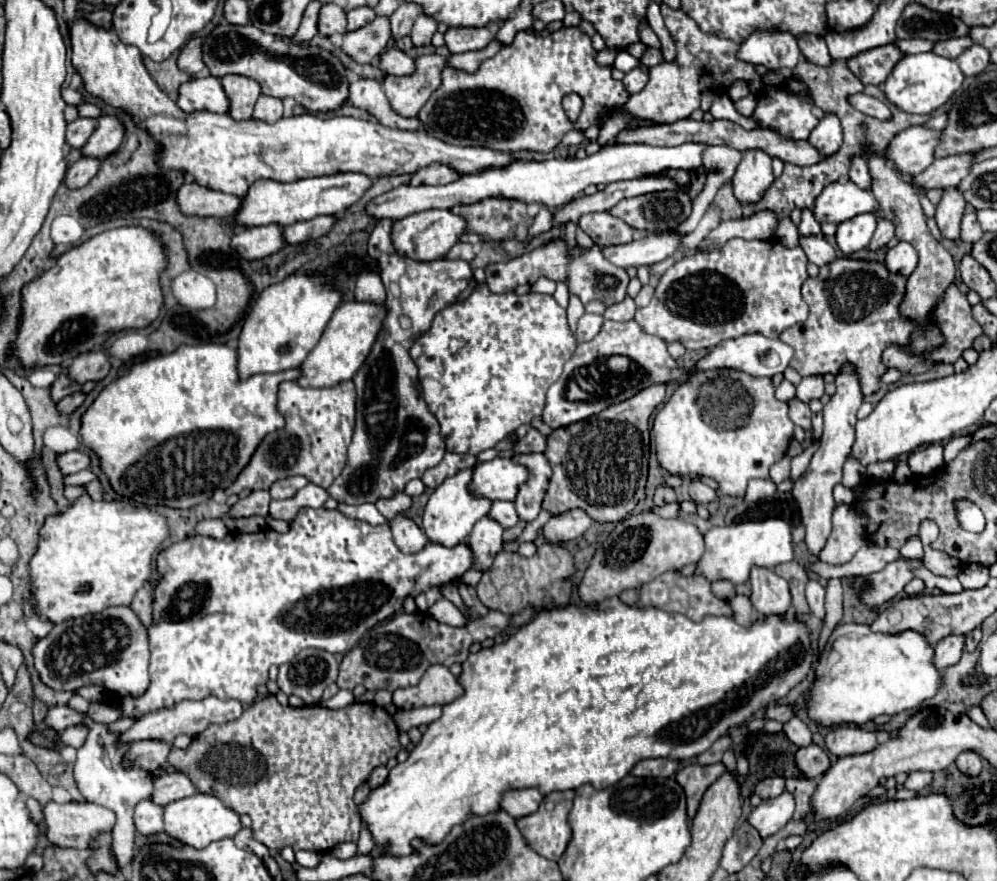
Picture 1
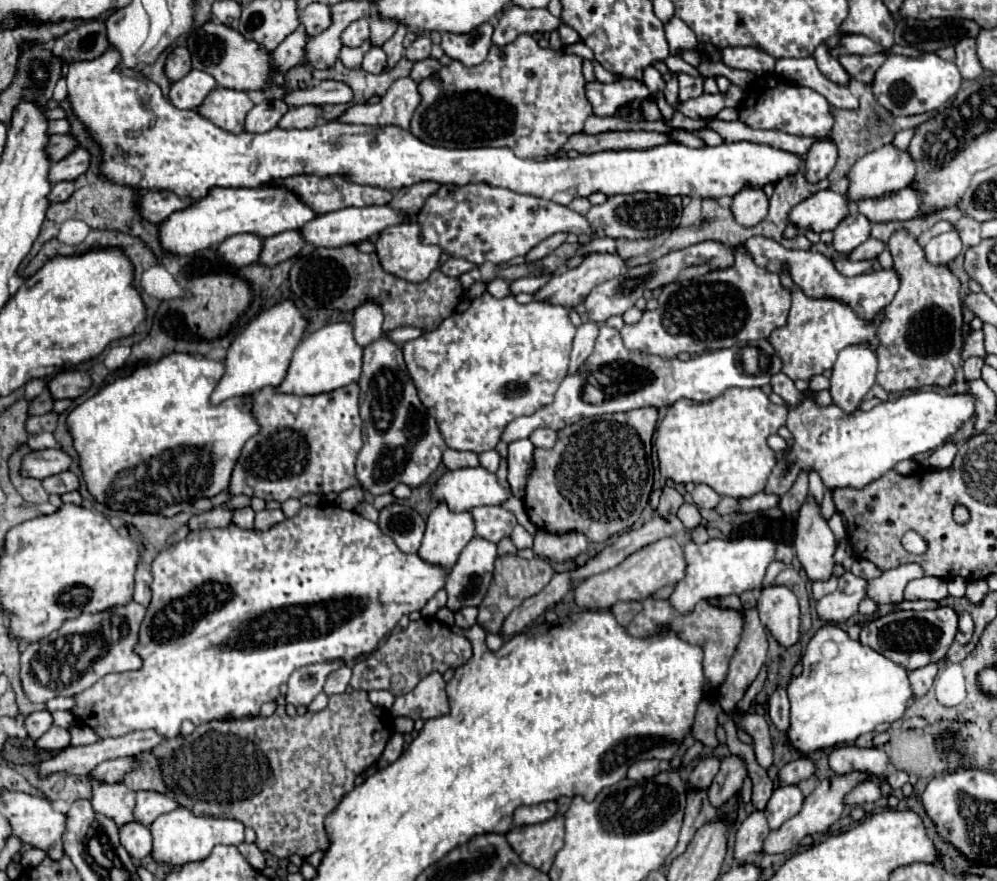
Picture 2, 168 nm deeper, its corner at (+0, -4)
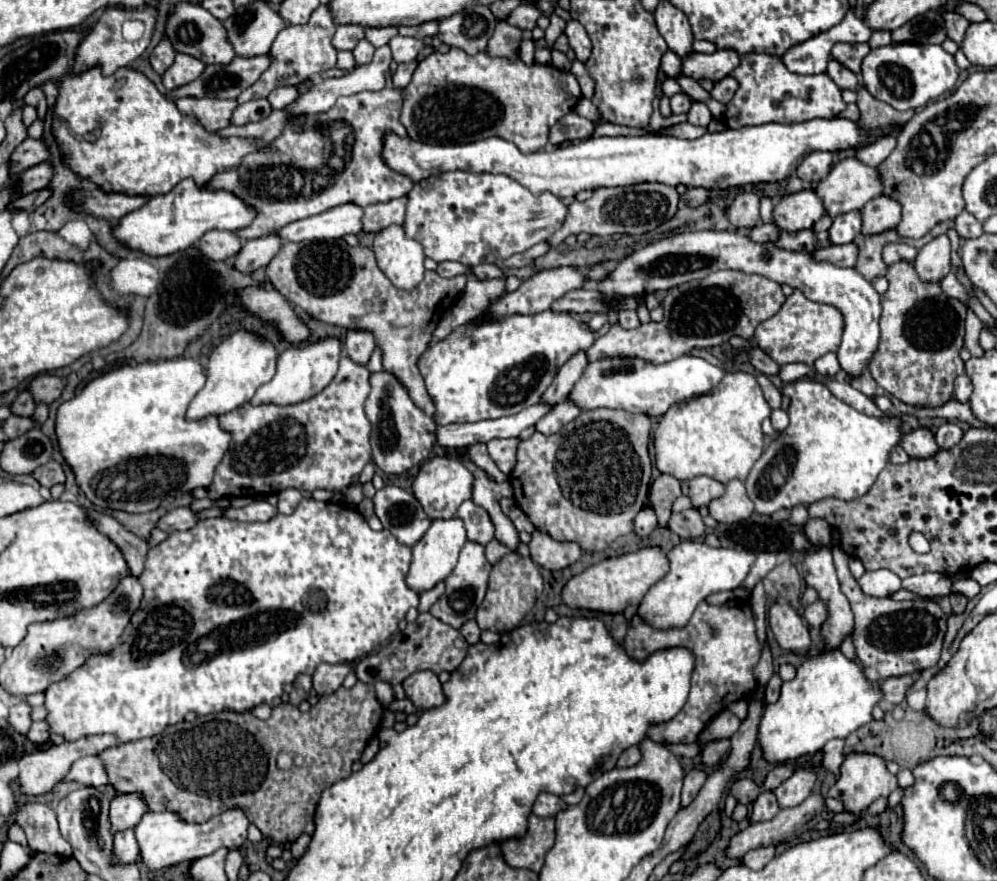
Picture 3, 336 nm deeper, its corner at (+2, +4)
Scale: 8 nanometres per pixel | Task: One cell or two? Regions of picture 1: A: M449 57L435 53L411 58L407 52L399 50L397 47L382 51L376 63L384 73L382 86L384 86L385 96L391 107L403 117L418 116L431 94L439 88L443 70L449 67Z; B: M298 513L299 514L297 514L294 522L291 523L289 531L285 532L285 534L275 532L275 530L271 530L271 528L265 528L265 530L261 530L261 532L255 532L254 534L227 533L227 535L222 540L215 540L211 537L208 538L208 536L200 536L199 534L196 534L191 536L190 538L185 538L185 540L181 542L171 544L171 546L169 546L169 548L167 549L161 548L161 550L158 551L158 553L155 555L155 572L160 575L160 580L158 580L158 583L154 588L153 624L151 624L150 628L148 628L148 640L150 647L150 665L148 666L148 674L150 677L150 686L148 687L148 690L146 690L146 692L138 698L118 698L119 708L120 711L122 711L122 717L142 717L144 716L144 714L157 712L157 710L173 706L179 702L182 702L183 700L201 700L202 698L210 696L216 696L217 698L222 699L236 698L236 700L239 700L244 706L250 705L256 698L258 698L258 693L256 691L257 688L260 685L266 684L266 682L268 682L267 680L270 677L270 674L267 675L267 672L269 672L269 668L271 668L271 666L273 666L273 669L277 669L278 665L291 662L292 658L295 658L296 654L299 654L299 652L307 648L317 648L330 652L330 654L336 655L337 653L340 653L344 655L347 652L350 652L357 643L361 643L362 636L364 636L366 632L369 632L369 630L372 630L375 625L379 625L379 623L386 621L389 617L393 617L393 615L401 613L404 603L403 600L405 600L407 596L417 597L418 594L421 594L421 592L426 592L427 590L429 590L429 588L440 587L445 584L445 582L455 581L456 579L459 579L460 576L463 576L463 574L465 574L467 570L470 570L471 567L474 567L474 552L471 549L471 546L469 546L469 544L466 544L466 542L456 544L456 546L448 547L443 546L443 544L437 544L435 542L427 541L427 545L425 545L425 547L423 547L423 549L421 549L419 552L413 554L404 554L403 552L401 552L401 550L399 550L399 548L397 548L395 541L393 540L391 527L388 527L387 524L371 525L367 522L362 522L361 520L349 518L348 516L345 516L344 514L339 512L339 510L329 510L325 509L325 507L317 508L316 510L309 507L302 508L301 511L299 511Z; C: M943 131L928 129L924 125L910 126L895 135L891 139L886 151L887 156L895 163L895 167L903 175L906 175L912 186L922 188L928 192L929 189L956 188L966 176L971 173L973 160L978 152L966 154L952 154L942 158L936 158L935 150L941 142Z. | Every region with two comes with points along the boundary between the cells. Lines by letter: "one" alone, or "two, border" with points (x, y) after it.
A: two, border (416, 58), (415, 69), (412, 74), (398, 76), (384, 73)
B: one
C: two, border (936, 158), (925, 169), (908, 177)

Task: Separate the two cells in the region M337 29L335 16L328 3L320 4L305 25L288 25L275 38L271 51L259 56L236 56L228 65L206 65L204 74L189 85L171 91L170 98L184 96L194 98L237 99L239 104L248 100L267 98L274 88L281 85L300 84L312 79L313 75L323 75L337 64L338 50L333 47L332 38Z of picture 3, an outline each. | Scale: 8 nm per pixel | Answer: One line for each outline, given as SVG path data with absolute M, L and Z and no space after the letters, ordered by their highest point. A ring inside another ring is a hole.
M328 3L320 4L311 14L309 22L305 25L288 25L281 30L271 45L272 66L265 70L259 80L243 90L237 102L244 104L248 100L267 98L274 88L281 85L300 84L303 81L312 79L313 75L323 75L323 70L327 73L337 64L338 50L333 47L332 38L337 29L335 16Z
M271 53L249 58L236 56L228 65L206 65L200 78L171 91L170 98L194 96L237 99L243 90L259 80L269 66L272 66Z

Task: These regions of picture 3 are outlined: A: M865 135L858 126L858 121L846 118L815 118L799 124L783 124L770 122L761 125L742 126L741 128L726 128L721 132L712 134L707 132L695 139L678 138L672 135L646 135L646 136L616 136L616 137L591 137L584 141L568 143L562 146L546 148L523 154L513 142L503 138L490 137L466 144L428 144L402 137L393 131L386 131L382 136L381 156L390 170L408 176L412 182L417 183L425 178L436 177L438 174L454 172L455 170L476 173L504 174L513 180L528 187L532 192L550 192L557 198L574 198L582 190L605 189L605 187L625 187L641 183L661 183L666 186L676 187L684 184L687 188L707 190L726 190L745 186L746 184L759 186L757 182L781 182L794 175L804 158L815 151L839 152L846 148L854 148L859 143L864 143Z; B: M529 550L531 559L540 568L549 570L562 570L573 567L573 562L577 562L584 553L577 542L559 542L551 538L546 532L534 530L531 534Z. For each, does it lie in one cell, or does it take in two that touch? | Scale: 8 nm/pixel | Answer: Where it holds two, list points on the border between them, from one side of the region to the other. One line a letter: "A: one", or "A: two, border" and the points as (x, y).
A: one
B: one

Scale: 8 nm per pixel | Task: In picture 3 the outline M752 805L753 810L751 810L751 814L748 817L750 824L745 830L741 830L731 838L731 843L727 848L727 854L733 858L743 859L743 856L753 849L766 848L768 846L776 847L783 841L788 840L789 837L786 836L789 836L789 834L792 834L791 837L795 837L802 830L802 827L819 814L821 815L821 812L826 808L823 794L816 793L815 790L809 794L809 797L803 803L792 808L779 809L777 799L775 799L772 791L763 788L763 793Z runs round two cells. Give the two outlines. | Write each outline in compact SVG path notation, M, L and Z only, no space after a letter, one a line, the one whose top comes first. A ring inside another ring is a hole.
M765 790L760 794L757 801L752 804L753 810L749 814L748 822L755 824L757 822L765 822L773 819L779 813L779 805L772 791Z
M812 791L803 803L792 808L782 808L769 821L749 824L731 838L727 854L733 858L743 859L750 850L776 847L783 841L795 837L810 820L825 810L825 798L822 793Z

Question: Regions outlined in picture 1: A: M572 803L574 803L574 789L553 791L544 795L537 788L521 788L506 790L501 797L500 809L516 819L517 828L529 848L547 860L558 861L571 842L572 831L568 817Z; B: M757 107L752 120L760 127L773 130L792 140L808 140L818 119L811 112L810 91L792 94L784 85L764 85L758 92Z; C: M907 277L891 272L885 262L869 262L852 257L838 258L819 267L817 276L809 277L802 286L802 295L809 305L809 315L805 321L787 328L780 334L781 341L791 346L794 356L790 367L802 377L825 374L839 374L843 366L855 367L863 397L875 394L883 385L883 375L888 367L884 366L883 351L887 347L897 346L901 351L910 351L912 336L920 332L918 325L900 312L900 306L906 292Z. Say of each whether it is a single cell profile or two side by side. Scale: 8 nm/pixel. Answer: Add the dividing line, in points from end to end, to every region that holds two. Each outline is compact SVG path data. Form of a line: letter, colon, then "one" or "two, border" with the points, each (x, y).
A: two, border (544, 795), (534, 812), (522, 815), (516, 819)
B: one
C: one

